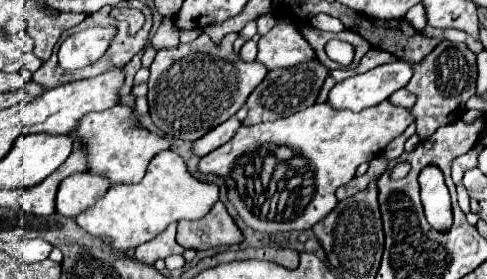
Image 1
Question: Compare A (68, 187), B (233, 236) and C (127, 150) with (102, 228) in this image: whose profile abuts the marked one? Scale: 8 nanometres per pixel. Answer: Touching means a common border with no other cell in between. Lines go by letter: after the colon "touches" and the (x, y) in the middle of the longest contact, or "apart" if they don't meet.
A: touches (95, 203)
B: touches (201, 217)
C: touches (145, 171)

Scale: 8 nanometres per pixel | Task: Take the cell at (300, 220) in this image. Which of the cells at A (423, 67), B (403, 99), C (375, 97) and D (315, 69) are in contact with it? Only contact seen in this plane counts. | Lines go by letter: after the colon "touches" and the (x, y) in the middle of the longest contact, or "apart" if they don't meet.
A: touches (412, 115)
B: touches (397, 105)
C: touches (351, 109)
D: touches (279, 117)

